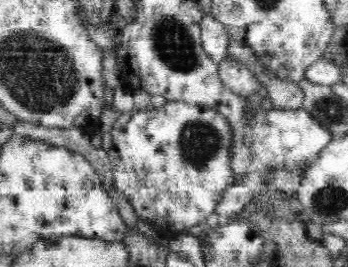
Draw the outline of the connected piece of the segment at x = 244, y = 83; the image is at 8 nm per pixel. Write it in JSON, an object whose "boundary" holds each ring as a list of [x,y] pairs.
{"boundary":[[[226,57],[217,69],[224,86],[234,94],[247,97],[258,92],[261,81],[246,65]]]}

